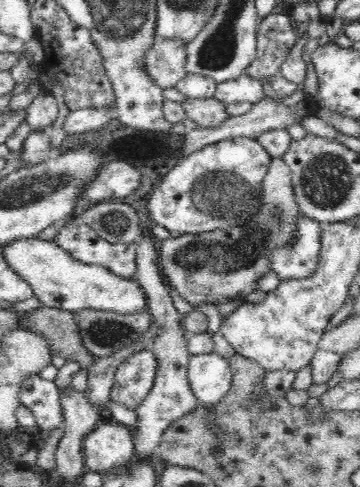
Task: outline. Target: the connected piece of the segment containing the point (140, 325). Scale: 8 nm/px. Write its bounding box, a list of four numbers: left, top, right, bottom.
[74,309,152,357]

